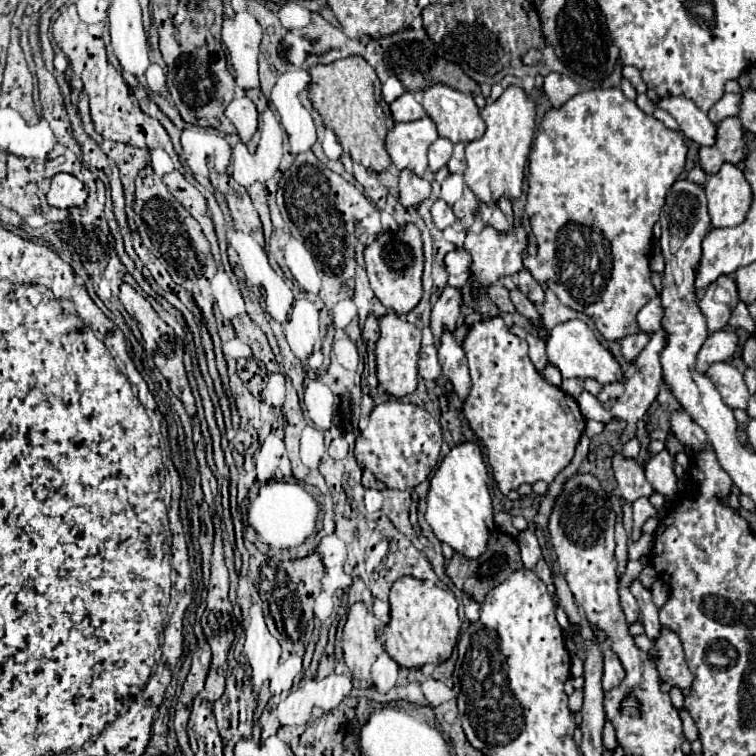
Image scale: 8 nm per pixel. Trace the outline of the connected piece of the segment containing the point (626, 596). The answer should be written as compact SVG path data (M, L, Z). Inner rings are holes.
M621 587L619 593L621 593L621 607L623 607L623 613L625 613L627 623L635 623L635 621L639 619L639 605L637 605L637 599L635 599L633 593L629 591L629 587Z

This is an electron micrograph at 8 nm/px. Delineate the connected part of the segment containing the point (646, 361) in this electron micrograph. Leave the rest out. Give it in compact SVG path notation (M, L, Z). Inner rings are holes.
M655 331L635 361L635 375L627 379L625 393L617 399L615 407L611 407L611 415L627 421L627 425L637 425L637 421L647 413L659 393L659 387L663 383L663 369L659 357L665 345L667 331Z

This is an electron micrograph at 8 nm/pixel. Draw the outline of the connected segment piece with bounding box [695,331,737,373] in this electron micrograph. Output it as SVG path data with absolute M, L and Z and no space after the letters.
M717 331L703 343L703 347L697 355L695 369L699 373L705 373L711 363L729 359L735 353L735 349L737 349L737 335L727 333L727 331Z

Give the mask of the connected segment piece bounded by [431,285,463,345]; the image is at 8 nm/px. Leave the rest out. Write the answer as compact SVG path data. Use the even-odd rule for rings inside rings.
M447 285L437 303L433 305L431 331L435 335L435 345L437 345L437 333L441 333L441 325L449 325L449 329L455 329L455 321L461 313L461 299L463 299L461 289Z

